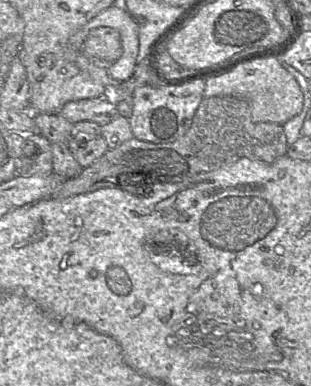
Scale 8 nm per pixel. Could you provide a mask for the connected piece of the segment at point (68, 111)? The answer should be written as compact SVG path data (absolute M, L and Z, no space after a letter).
M102 96L94 99L70 101L62 107L58 114L73 124L89 121L103 126L118 115L118 110L114 104Z

